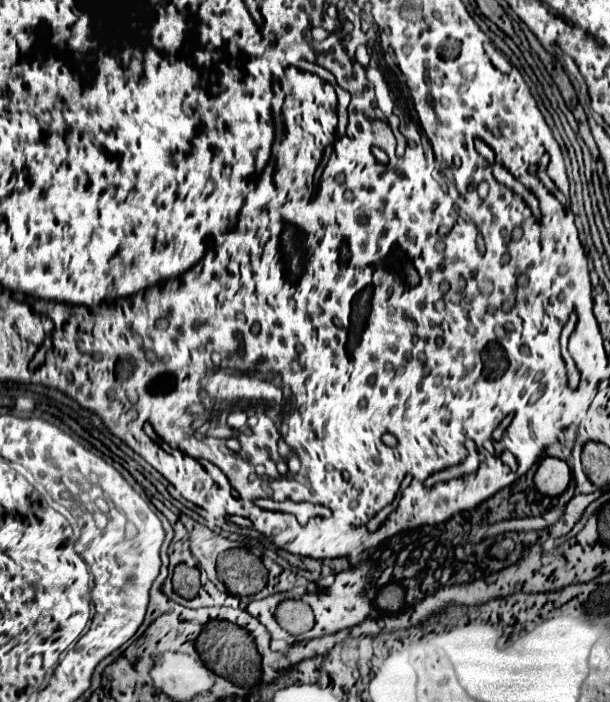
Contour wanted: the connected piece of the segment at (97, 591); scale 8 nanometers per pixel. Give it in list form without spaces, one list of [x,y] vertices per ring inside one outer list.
[[[103,456],[103,458],[118,472],[98,458],[96,458],[96,462],[90,462],[88,466],[98,476],[98,484],[118,484],[116,488],[112,486],[112,488],[106,488],[104,492],[110,496],[114,506],[118,510],[122,510],[124,516],[136,526],[138,534],[132,542],[126,542],[124,546],[110,550],[108,552],[110,558],[102,558],[102,564],[96,564],[96,572],[94,572],[96,586],[92,590],[92,602],[96,608],[96,616],[92,618],[90,630],[66,652],[66,656],[54,670],[56,676],[88,676],[88,672],[94,672],[96,664],[102,658],[106,658],[116,648],[120,648],[126,640],[130,640],[146,616],[148,590],[160,572],[160,546],[164,542],[162,522],[150,510],[150,506],[140,498],[140,495],[143,496],[143,494],[135,487],[135,481],[130,473],[119,463],[110,460],[108,456]]]

